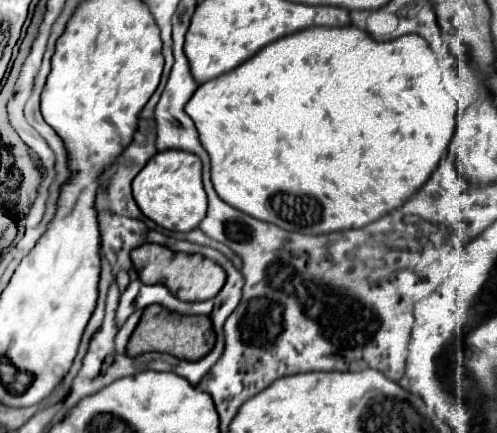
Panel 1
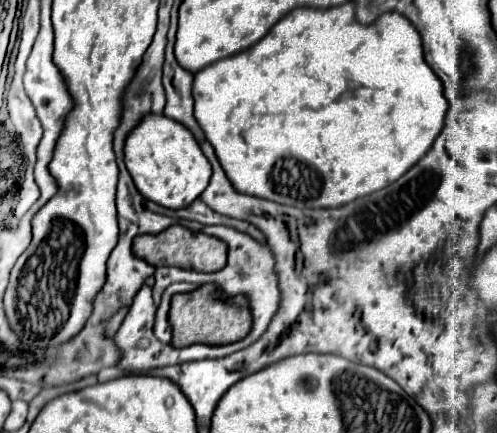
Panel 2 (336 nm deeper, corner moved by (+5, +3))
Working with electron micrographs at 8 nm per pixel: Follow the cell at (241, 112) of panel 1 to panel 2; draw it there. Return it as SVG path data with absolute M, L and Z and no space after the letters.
M353 2L341 4L337 8L325 8L325 10L297 8L297 12L289 12L269 30L269 34L263 40L259 40L249 50L243 50L241 54L231 56L231 58L223 58L211 64L209 68L203 68L201 72L197 72L193 80L193 98L195 98L195 118L199 126L203 128L207 140L211 142L229 182L237 186L241 194L273 200L277 204L285 204L293 208L339 208L361 196L367 196L371 192L377 192L393 184L413 164L417 164L421 156L425 156L433 140L439 136L441 126L445 124L445 112L447 112L443 84L423 60L423 42L417 28L405 16L397 12L385 12L383 16L377 18L375 24L363 26L355 22Z

